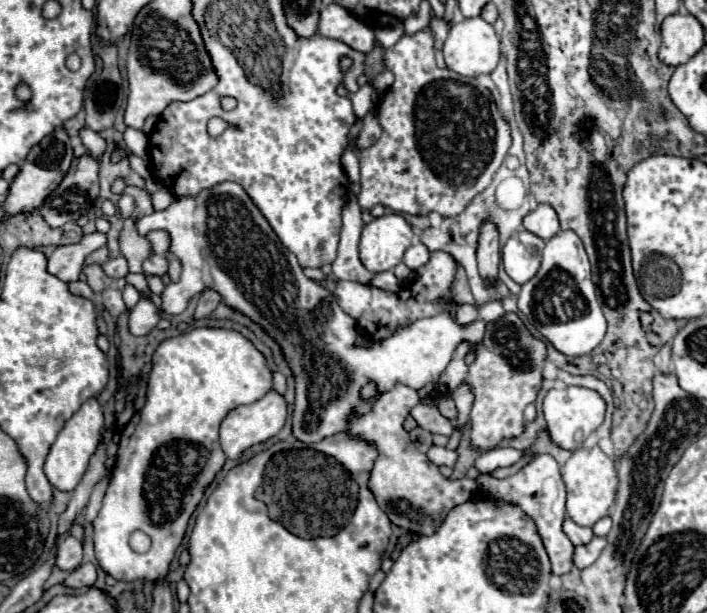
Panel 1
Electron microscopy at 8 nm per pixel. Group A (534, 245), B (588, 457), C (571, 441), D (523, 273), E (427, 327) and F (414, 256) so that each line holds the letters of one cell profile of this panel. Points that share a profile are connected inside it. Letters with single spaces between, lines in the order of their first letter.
A D
B
C
E
F

